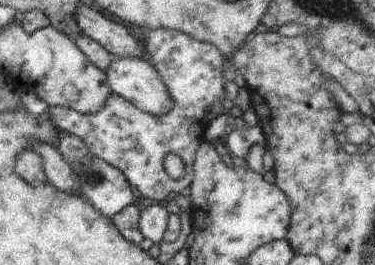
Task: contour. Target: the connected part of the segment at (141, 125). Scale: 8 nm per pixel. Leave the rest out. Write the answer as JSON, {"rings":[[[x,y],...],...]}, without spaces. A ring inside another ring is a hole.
{"rings":[[[163,28],[147,31],[144,44],[149,63],[163,79],[172,99],[172,109],[166,114],[148,114],[115,93],[110,95],[104,108],[94,114],[82,114],[61,106],[47,107],[46,111],[60,127],[60,133],[84,139],[97,158],[123,171],[137,196],[162,203],[165,195],[173,191],[183,201],[193,177],[194,153],[199,142],[203,141],[204,129],[208,125],[203,112],[217,102],[228,106],[223,91],[223,57],[210,43],[200,42],[183,32]],[[166,153],[174,153],[184,163],[181,179],[172,180],[165,173],[162,161]]]}

